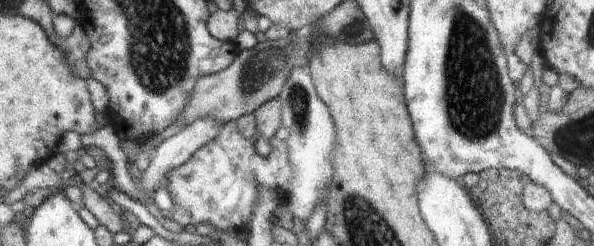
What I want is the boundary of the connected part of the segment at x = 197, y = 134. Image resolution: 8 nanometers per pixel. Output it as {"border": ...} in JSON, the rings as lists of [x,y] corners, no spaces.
{"border":[[[201,118],[193,123],[190,123],[177,134],[163,141],[159,147],[155,149],[154,154],[152,154],[151,162],[147,169],[141,173],[139,183],[135,183],[135,181],[133,181],[132,175],[127,167],[127,162],[113,162],[112,175],[117,181],[121,192],[126,193],[134,200],[146,204],[148,198],[153,198],[153,194],[157,191],[157,189],[161,185],[164,185],[165,177],[167,177],[170,171],[180,165],[183,165],[183,163],[189,159],[190,155],[193,155],[193,153],[195,153],[195,151],[197,151],[203,144],[211,141],[211,139],[219,133],[220,127],[221,126],[219,124],[214,123],[212,118]]]}

